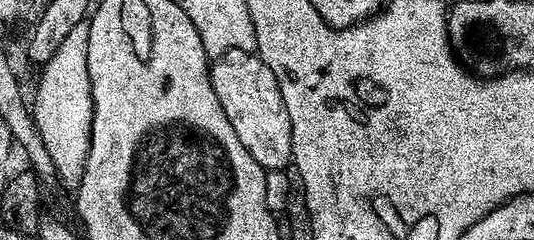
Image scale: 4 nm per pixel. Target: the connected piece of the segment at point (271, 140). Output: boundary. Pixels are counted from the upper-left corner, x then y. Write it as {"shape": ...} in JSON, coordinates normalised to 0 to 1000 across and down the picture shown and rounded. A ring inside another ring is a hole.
{"shape":[[[442,196],[397,258],[393,329],[425,496],[470,654],[502,713],[539,700],[549,646],[545,504],[507,279],[476,217]]]}

